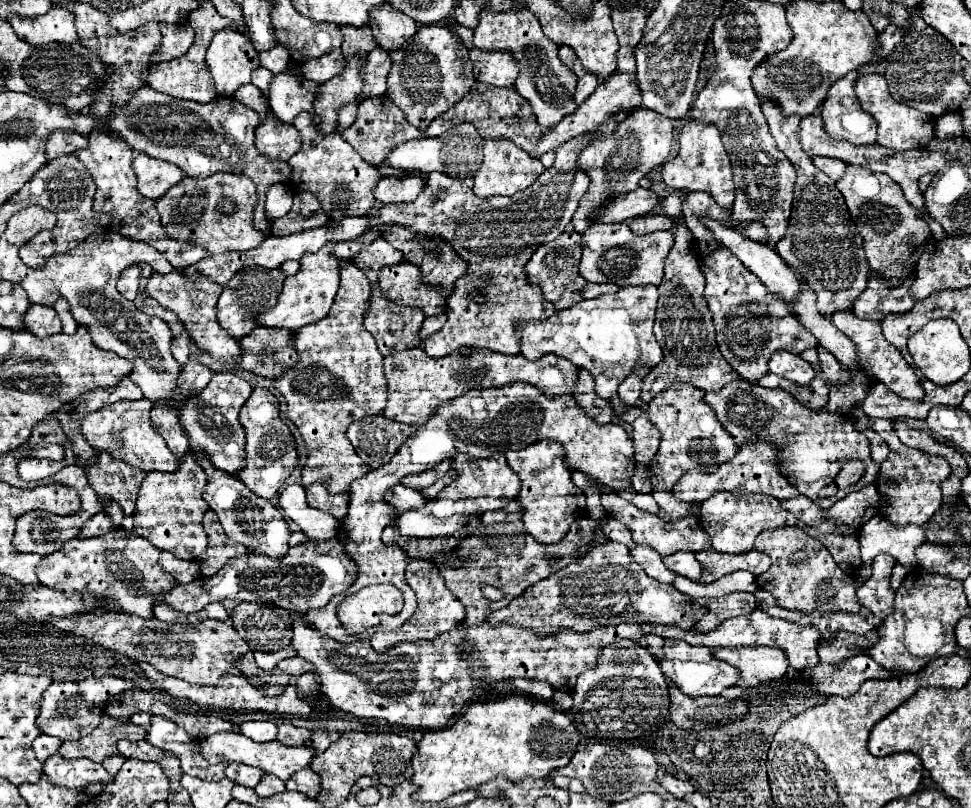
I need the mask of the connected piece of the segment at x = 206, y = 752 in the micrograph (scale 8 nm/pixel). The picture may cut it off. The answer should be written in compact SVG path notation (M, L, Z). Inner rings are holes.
M220 732L220 734L212 734L206 736L202 740L198 740L200 746L200 754L212 762L240 762L240 764L248 764L248 766L256 766L260 770L264 770L266 774L274 774L280 780L290 778L294 772L298 772L304 766L310 766L310 760L314 756L314 750L310 746L284 746L280 742L266 742L266 744L258 744L254 740L250 740L248 736L240 734L240 732Z

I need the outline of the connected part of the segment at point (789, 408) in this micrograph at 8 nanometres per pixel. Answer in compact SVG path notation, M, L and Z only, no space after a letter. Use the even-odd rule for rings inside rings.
M746 380L730 382L718 392L706 392L704 402L712 406L720 424L736 438L738 446L744 444L746 440L772 436L772 442L776 442L776 446L782 448L780 470L784 472L784 476L796 486L800 494L804 494L813 502L819 501L816 504L822 509L830 508L838 498L834 496L833 503L832 498L825 498L825 505L820 505L823 503L819 496L820 490L836 478L836 474L842 470L842 466L848 460L860 460L866 466L866 470L857 484L841 492L841 499L856 488L862 488L864 484L878 480L880 466L872 464L868 438L862 432L858 432L842 414L830 414L830 412L818 414L814 410L808 410L806 406L800 406L800 402L794 402L792 394L780 388L768 390L760 384L752 384Z

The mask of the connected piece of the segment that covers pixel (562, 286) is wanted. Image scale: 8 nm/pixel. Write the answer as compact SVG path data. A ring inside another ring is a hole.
M564 232L556 240L542 244L532 254L532 258L528 260L528 266L524 266L524 272L528 274L528 280L532 284L536 284L536 286L542 288L546 300L554 302L558 306L556 310L562 310L562 308L568 308L568 306L584 300L582 296L577 295L584 288L584 284L586 284L584 278L580 278L580 272L578 272L580 258L582 258L580 234L576 234L576 232Z

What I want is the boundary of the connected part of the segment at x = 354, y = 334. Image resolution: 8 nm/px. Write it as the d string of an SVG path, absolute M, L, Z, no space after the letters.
M340 262L340 288L332 310L320 322L308 324L294 334L294 348L300 358L284 376L276 378L276 390L284 396L288 418L300 430L308 456L302 468L302 484L326 484L330 494L348 492L352 480L368 474L370 466L352 450L346 430L352 422L380 414L386 406L388 386L382 372L382 354L376 340L364 328L364 314L370 308L370 282L352 262Z

